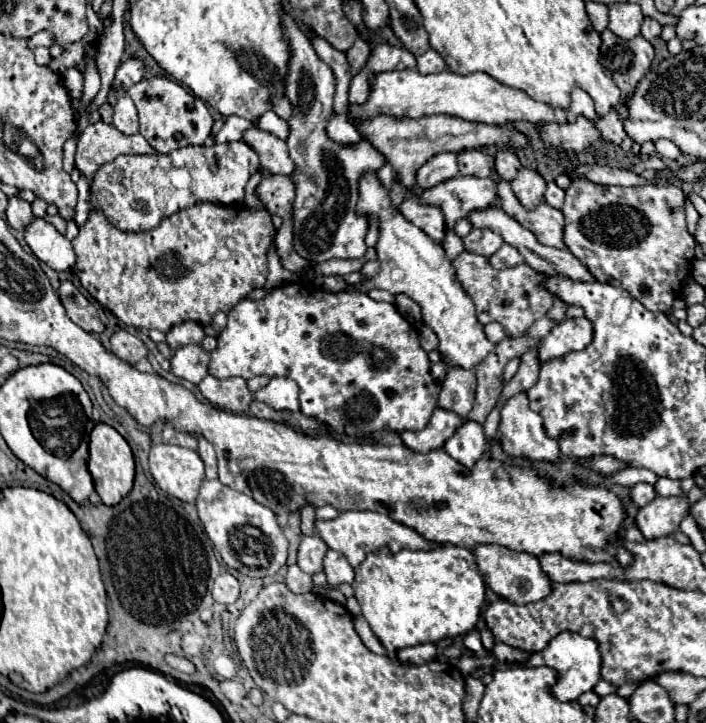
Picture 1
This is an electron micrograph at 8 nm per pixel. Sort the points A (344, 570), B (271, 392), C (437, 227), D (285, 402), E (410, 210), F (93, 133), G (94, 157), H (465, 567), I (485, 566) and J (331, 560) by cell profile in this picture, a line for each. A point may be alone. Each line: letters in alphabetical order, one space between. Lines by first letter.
A J
B D
C E
F G
H
I

